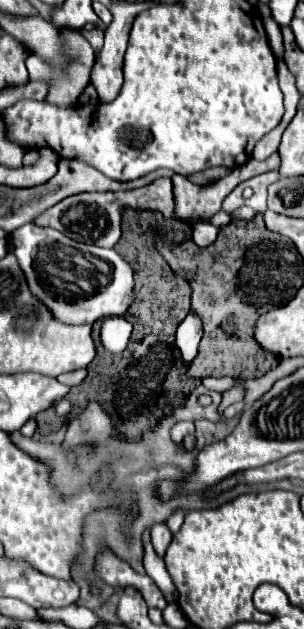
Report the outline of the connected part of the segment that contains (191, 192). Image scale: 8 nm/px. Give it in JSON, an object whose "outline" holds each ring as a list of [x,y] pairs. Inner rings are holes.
{"outline":[[[269,156],[267,160],[259,162],[259,160],[249,160],[247,164],[243,164],[243,168],[235,168],[235,172],[231,172],[229,176],[209,184],[209,186],[195,186],[193,182],[189,182],[187,178],[175,174],[171,180],[173,180],[173,198],[175,198],[175,216],[183,222],[207,222],[211,220],[219,210],[221,210],[221,202],[225,200],[225,196],[241,182],[257,176],[257,174],[263,174],[263,172],[269,172],[269,170],[277,170],[279,168],[279,156]]]}

